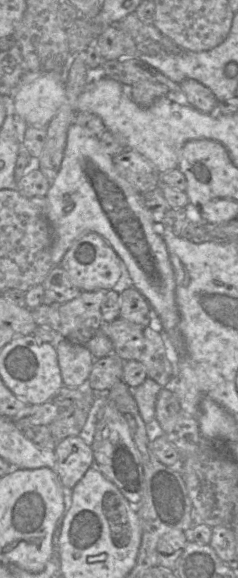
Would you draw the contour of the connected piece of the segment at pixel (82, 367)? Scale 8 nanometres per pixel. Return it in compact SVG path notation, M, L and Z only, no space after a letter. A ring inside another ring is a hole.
M61 336L54 345L56 346L63 385L70 388L85 385L94 359L89 349L85 345L70 342Z

